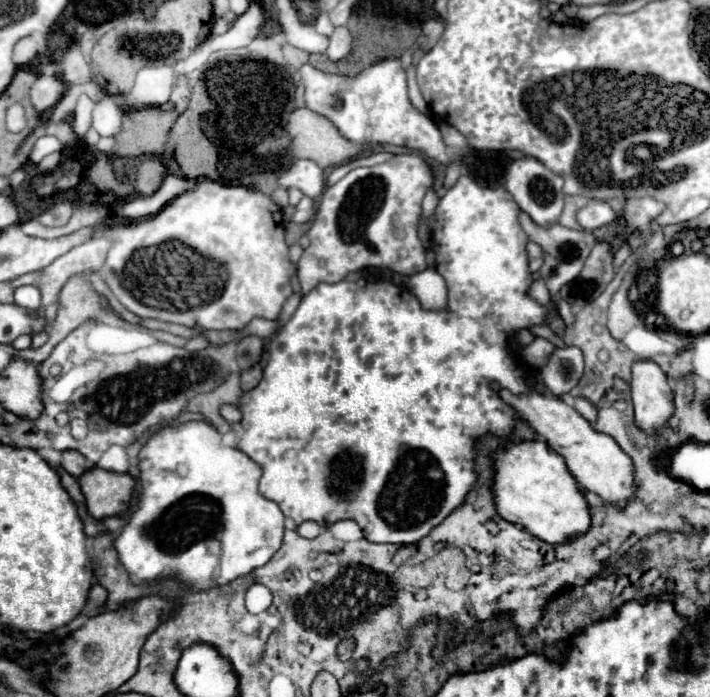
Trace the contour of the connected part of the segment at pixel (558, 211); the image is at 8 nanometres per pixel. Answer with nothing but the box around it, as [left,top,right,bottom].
[506,157,564,227]

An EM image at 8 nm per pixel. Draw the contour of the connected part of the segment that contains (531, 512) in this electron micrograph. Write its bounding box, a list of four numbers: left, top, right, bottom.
[494,441,592,545]

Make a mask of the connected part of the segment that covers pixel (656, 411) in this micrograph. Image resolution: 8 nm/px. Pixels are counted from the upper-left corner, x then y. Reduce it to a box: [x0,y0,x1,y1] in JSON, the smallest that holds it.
[632,361,674,435]

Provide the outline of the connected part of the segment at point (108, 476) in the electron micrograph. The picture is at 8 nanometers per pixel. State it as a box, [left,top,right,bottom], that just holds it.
[80,467,134,519]

